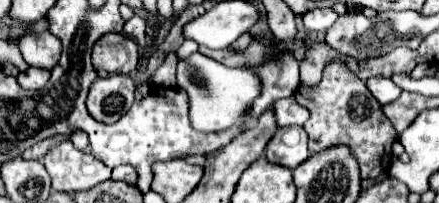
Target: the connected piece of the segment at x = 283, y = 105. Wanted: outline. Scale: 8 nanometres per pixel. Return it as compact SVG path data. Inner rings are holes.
M292 96L274 102L274 114L278 126L302 126L308 120L308 110L300 106Z

